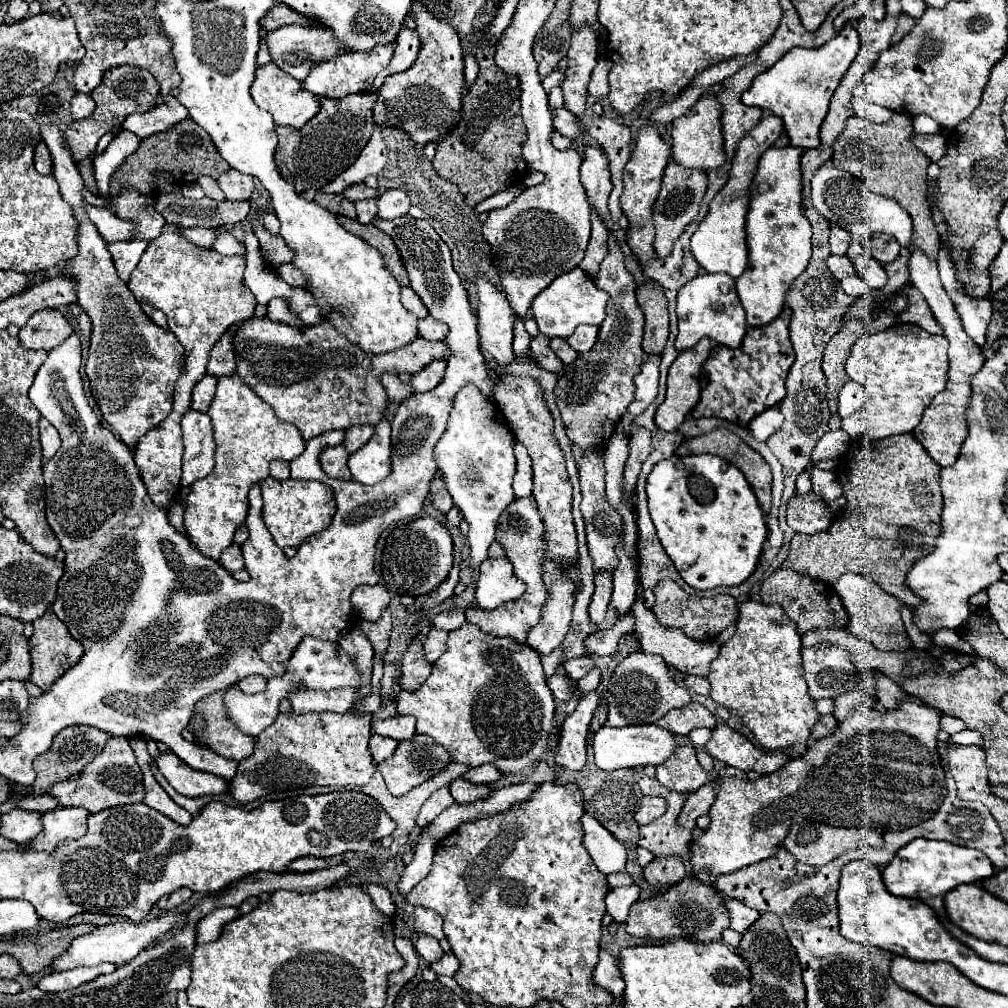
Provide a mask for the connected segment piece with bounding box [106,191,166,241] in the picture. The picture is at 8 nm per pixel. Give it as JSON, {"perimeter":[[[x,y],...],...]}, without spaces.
{"perimeter":[[[122,191],[122,195],[118,195],[118,199],[110,199],[110,197],[106,197],[106,199],[110,201],[108,209],[112,213],[136,223],[134,239],[150,241],[162,233],[162,227],[166,221],[154,209],[156,195],[148,197],[148,195],[140,195],[136,191]]]}

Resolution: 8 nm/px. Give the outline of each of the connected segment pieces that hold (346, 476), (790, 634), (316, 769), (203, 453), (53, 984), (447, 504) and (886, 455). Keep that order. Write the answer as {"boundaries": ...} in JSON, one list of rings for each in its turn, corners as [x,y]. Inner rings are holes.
{"boundaries":[[[[334,445],[328,449],[322,449],[320,453],[320,465],[322,471],[332,477],[332,479],[340,479],[340,481],[352,481],[350,469],[346,465],[348,461],[348,451],[344,449],[344,445]]],[[[746,601],[738,605],[736,633],[722,645],[720,655],[710,667],[710,697],[732,711],[736,711],[744,723],[750,727],[758,743],[770,751],[784,749],[794,743],[806,743],[814,723],[820,719],[814,709],[814,701],[808,697],[806,681],[802,679],[802,659],[800,659],[800,635],[796,623],[790,621],[780,605],[764,605],[758,601]]],[[[280,713],[278,719],[264,729],[256,737],[256,749],[254,753],[238,763],[236,775],[228,783],[228,793],[238,803],[250,803],[262,795],[266,795],[270,789],[296,789],[296,787],[312,787],[312,785],[366,785],[370,777],[376,771],[376,763],[372,761],[372,755],[368,751],[368,739],[370,739],[370,721],[372,715],[352,715],[348,713]]],[[[190,409],[182,415],[180,421],[182,439],[184,439],[184,457],[182,457],[182,485],[204,479],[214,469],[214,451],[216,443],[212,439],[212,423],[208,413]]],[[[103,963],[94,967],[76,967],[70,971],[54,971],[44,975],[36,987],[48,993],[60,993],[60,991],[68,991],[68,989],[76,988],[85,979],[95,979],[99,975],[110,974],[116,969],[112,963]]],[[[436,477],[434,481],[432,481],[432,487],[430,487],[430,499],[432,499],[432,503],[434,503],[434,507],[438,509],[438,511],[442,511],[442,513],[448,513],[450,509],[452,509],[452,497],[450,497],[450,493],[446,491],[446,483],[442,481],[442,477]]],[[[912,433],[894,435],[868,443],[852,457],[840,457],[834,473],[844,485],[846,507],[834,517],[832,525],[818,535],[794,535],[782,567],[824,583],[834,583],[838,575],[858,573],[878,583],[886,593],[912,607],[918,603],[906,591],[904,579],[910,563],[930,553],[938,537],[942,495],[938,485],[940,465],[930,459],[926,449]]]]}

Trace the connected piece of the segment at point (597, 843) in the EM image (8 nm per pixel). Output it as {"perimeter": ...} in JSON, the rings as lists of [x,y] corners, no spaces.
{"perimeter":[[[590,815],[582,817],[584,827],[584,847],[590,851],[596,867],[604,873],[618,873],[626,863],[626,849],[616,847],[616,839]]]}

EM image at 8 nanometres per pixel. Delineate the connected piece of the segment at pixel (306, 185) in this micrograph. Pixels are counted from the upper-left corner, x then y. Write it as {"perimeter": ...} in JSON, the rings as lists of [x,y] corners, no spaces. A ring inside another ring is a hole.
{"perimeter":[[[356,93],[346,95],[342,99],[320,99],[320,111],[314,115],[302,129],[294,127],[278,127],[278,149],[276,163],[284,179],[292,179],[298,193],[308,189],[320,191],[326,183],[336,179],[354,159],[360,155],[366,139],[370,139],[374,131],[374,113],[372,107],[376,103],[374,93]]]}

